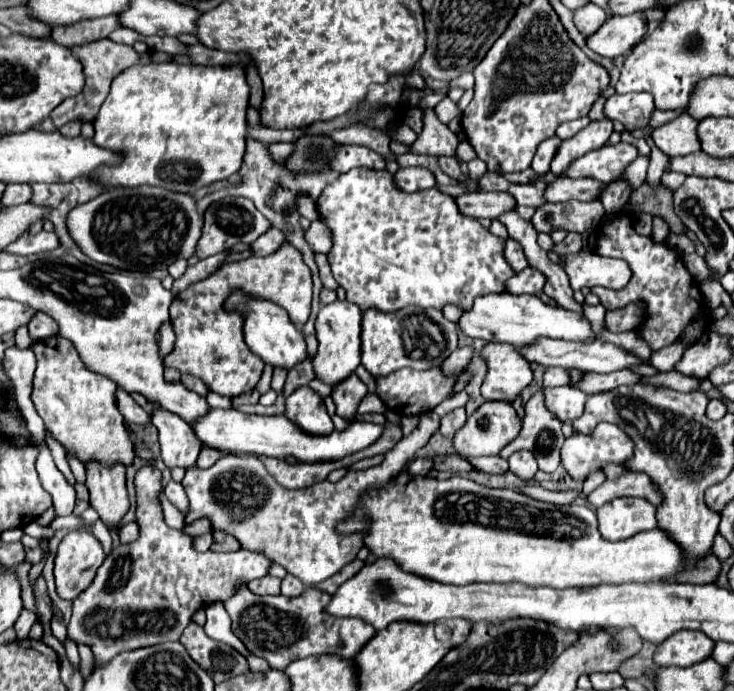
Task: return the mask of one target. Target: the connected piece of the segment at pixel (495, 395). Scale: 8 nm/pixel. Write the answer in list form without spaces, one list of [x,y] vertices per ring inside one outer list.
[[[488,342],[480,350],[480,358],[484,358],[488,366],[488,374],[482,384],[482,396],[486,400],[512,402],[532,380],[530,364],[516,346]]]

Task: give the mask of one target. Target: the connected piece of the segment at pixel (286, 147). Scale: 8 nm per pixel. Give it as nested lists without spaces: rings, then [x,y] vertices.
[[[270,144],[268,146],[268,150],[270,150],[270,154],[272,154],[272,158],[276,160],[276,162],[280,162],[280,164],[284,164],[284,160],[290,156],[290,152],[292,152],[292,144]]]

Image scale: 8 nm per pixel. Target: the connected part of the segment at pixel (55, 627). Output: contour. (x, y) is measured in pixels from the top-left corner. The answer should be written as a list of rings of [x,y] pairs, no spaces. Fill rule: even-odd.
[[[56,610],[56,618],[52,620],[52,632],[56,638],[60,638],[62,642],[66,640],[66,624],[62,622],[62,612]]]

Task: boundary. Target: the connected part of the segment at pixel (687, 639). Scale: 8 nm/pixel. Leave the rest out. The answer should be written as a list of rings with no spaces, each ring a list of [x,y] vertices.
[[[684,630],[680,634],[672,634],[672,638],[664,640],[654,654],[654,664],[658,666],[692,666],[710,658],[714,650],[714,642],[706,634],[696,634],[696,630]]]

